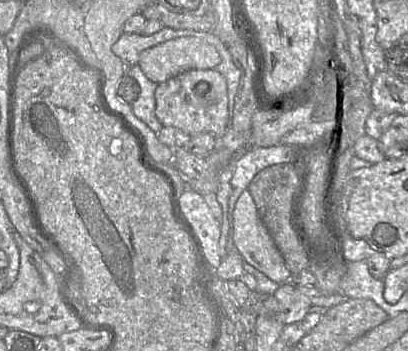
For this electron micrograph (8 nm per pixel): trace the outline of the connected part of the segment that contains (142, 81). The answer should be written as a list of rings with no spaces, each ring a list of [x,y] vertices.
[[[138,65],[126,67],[125,74],[134,78],[140,87],[137,98],[130,104],[133,114],[155,133],[159,132],[163,125],[155,115],[155,90],[158,84],[150,81]]]

